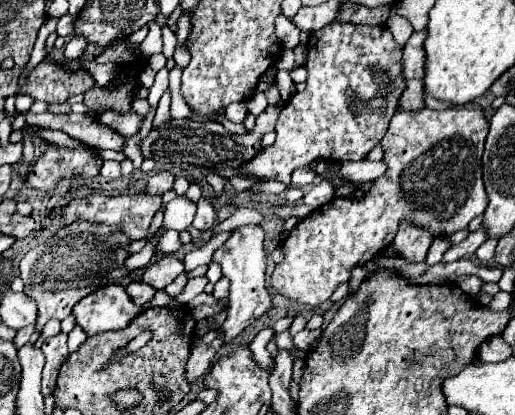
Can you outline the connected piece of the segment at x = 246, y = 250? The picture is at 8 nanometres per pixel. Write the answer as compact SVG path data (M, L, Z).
M243 225L233 229L225 245L219 247L213 255L213 261L217 261L223 267L223 275L231 281L227 319L219 327L219 331L223 333L223 343L231 343L257 317L261 317L267 309L271 309L271 297L265 289L266 256L263 251L263 229L259 225Z

